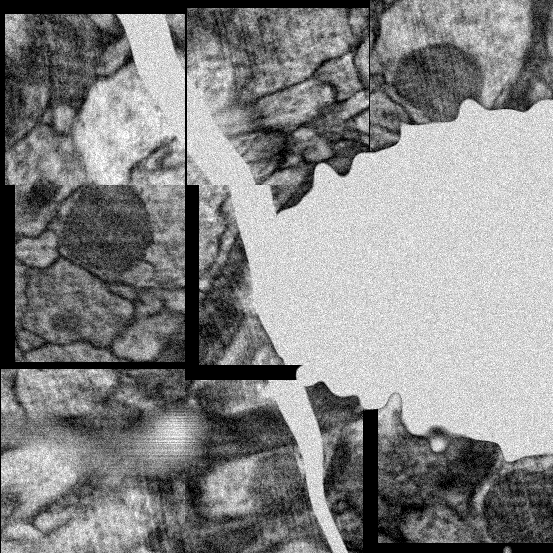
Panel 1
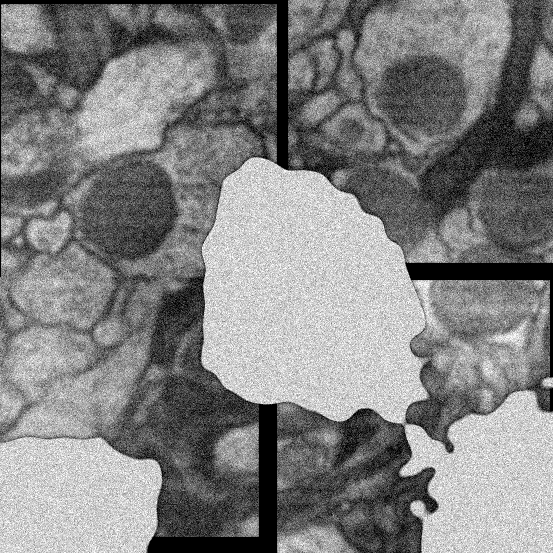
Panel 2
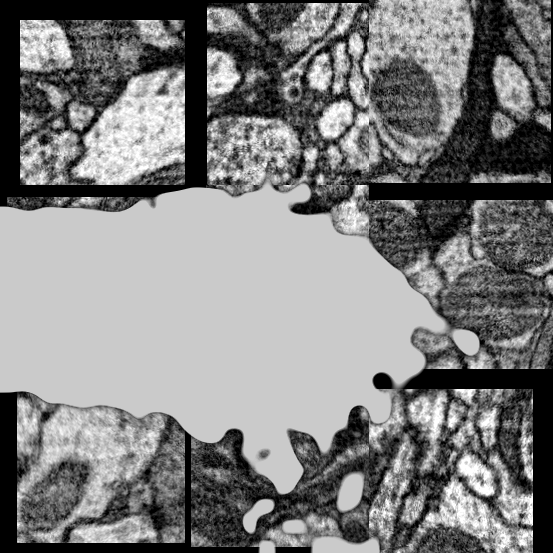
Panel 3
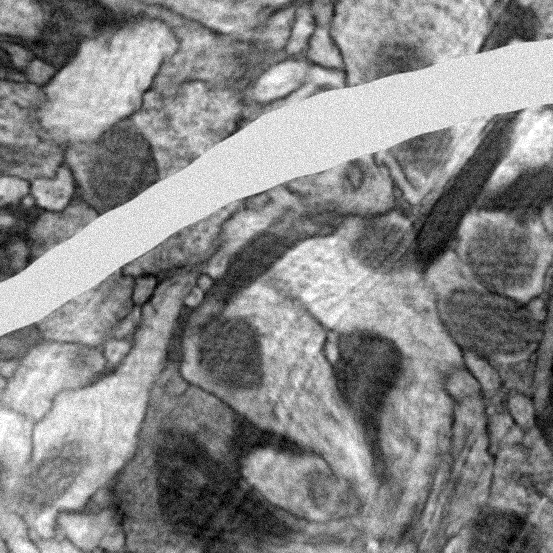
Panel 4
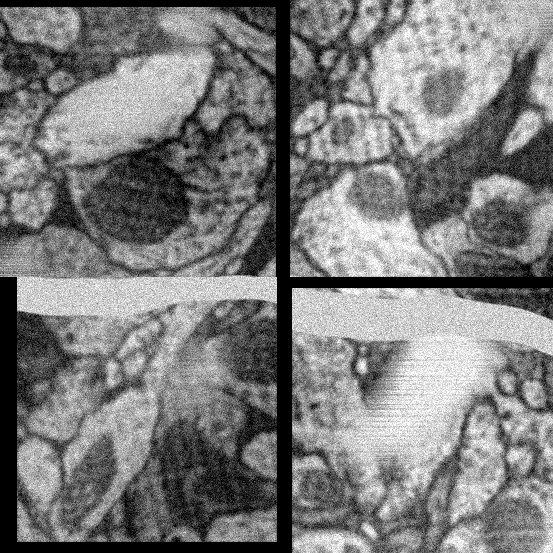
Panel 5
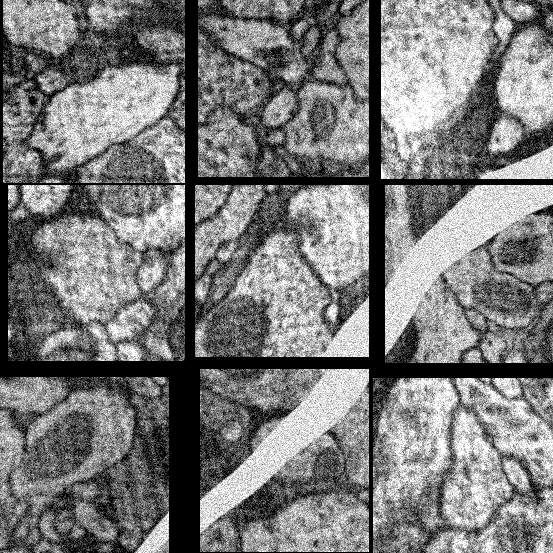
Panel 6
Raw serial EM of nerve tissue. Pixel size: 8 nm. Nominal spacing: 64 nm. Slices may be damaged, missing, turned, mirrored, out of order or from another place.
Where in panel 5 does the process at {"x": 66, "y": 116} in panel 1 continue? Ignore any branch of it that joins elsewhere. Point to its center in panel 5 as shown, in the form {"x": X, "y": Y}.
{"x": 60, "y": 82}

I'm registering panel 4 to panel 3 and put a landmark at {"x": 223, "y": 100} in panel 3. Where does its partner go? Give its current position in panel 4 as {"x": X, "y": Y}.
{"x": 161, "y": 69}

